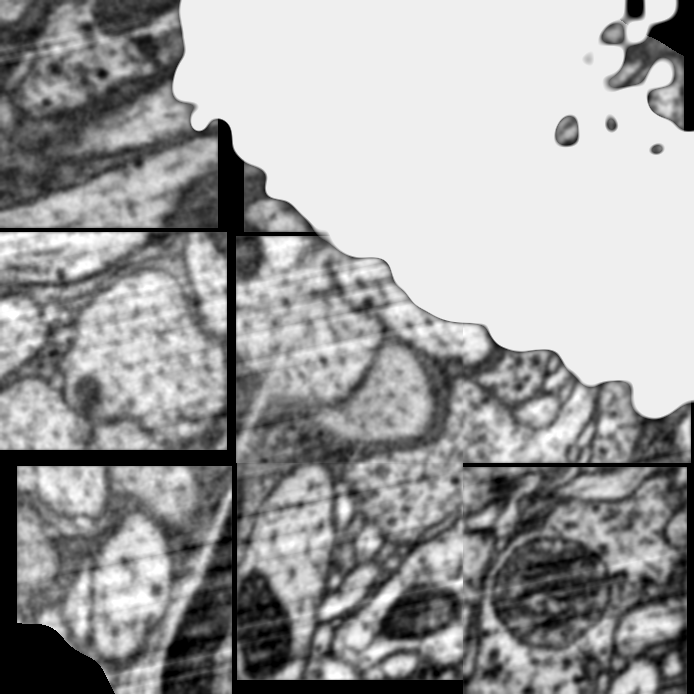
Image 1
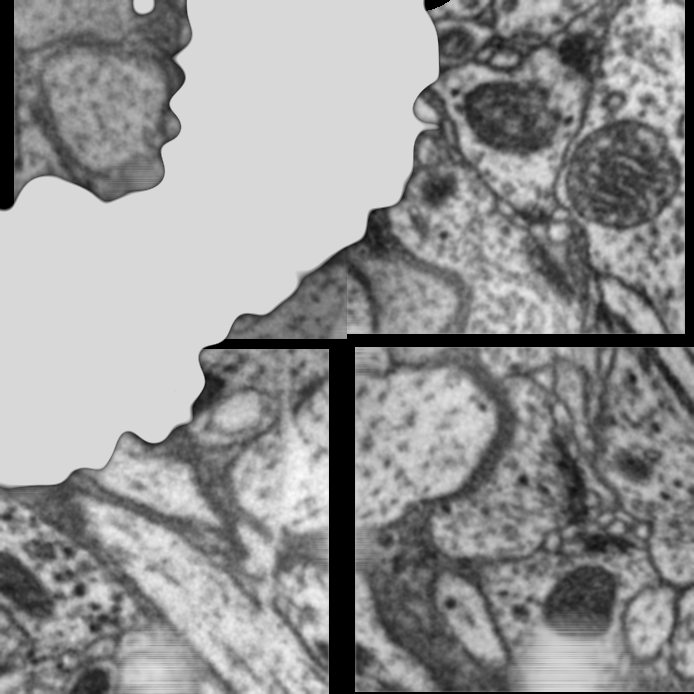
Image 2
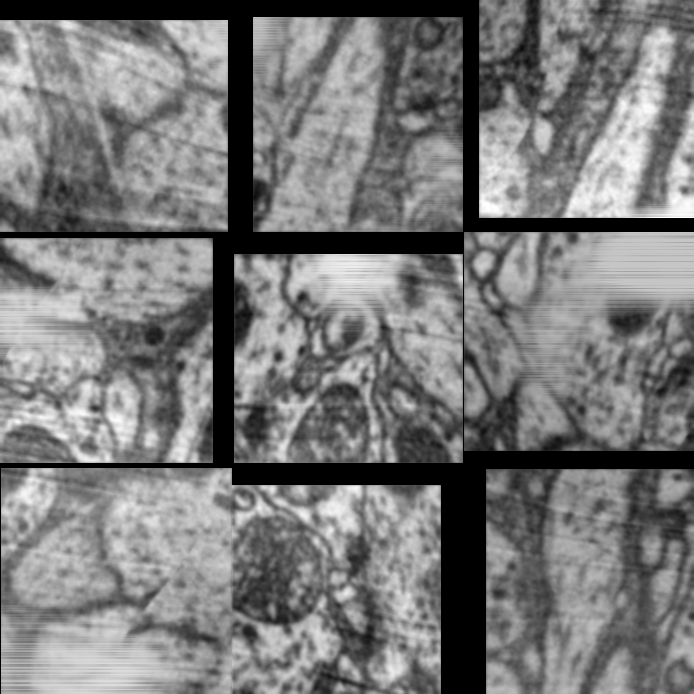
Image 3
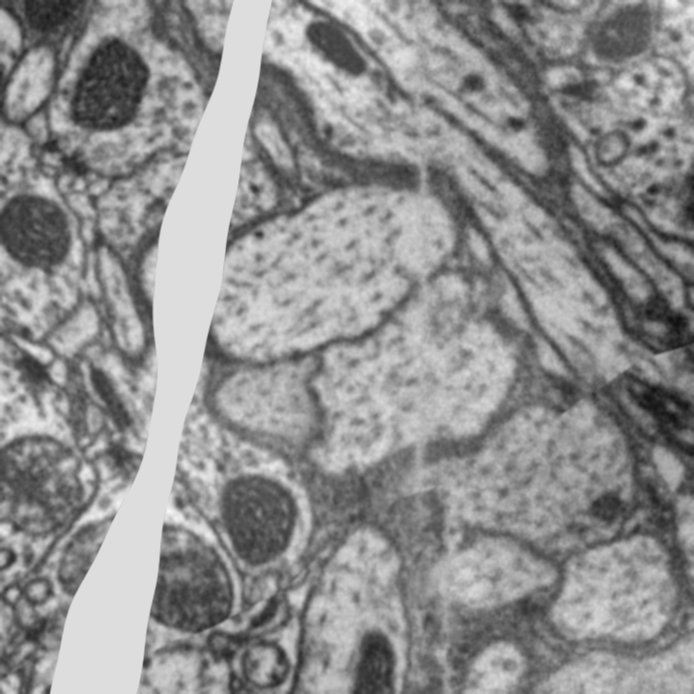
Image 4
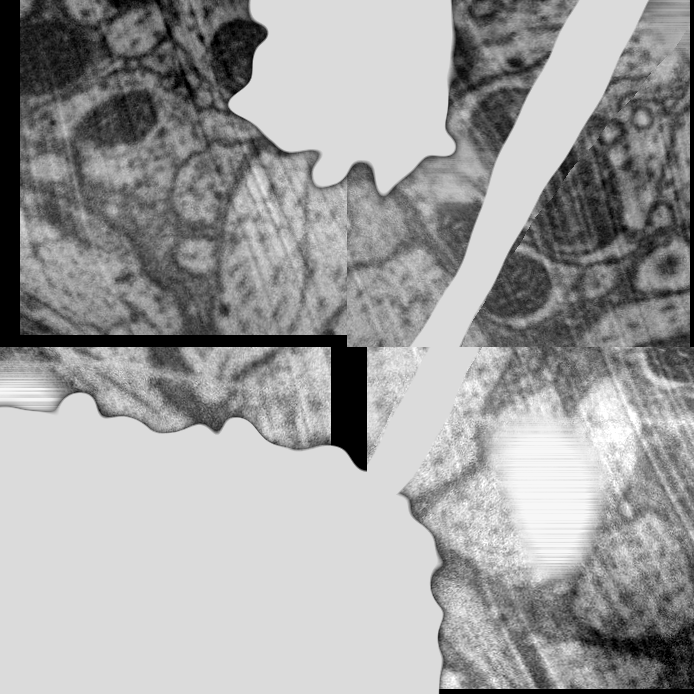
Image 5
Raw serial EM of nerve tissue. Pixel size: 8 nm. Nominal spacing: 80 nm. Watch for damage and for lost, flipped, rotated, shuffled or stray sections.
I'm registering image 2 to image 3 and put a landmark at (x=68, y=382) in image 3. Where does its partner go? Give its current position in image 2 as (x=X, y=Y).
(x=496, y=546)

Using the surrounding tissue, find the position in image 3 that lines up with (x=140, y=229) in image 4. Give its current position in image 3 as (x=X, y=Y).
(x=14, y=290)

